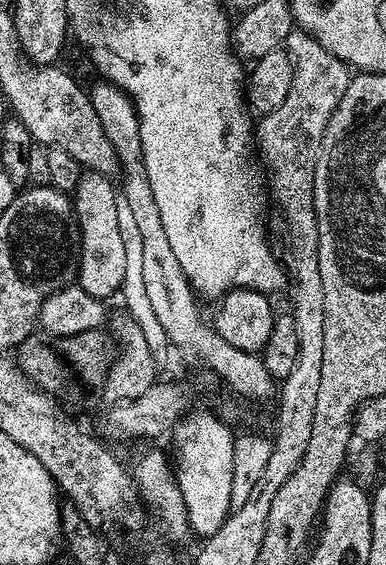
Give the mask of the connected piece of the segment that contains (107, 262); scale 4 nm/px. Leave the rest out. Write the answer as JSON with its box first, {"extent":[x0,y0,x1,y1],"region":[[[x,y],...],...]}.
{"extent":[73,172,127,301],"region":[[[97,172],[82,174],[73,192],[77,223],[80,226],[81,249],[78,263],[78,286],[93,298],[105,301],[121,288],[126,272],[127,257],[124,252],[123,237],[120,236],[117,189],[108,176]]]}

